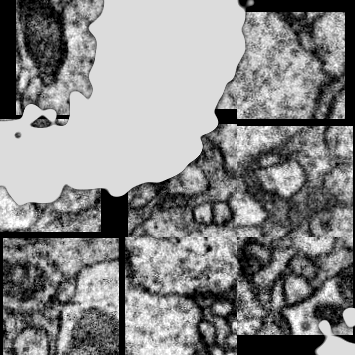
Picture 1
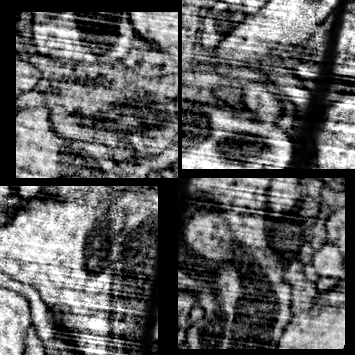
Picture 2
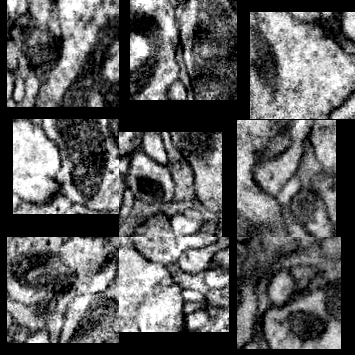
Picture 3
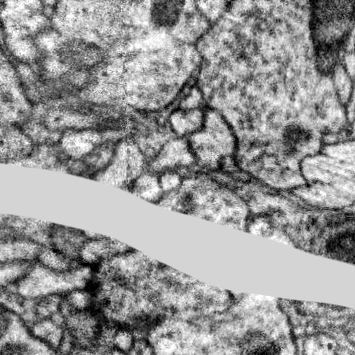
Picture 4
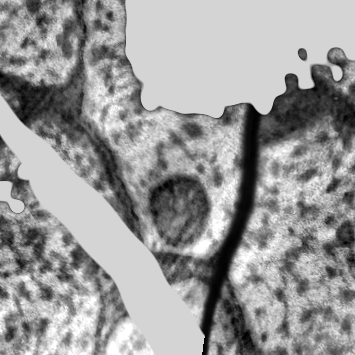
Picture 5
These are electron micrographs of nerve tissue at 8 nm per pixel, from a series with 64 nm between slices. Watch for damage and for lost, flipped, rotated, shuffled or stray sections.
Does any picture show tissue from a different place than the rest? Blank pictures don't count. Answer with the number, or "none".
5

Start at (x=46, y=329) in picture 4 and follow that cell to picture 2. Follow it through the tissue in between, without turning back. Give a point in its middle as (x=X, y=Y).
(x=262, y=104)

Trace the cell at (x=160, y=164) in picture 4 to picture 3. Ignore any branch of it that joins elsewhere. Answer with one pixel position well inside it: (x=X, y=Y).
(x=151, y=182)

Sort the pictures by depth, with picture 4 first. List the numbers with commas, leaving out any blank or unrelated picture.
4, 1, 3, 2

